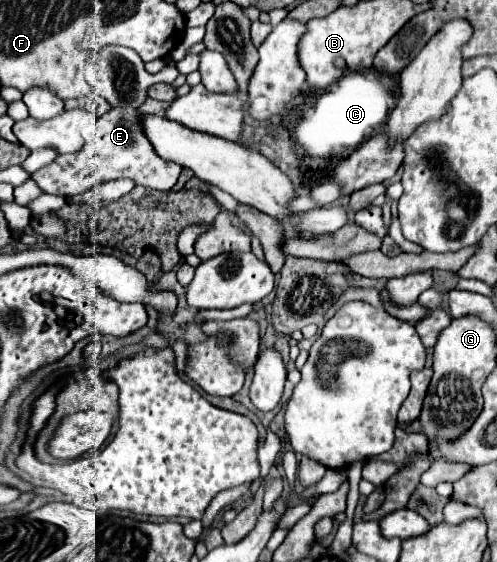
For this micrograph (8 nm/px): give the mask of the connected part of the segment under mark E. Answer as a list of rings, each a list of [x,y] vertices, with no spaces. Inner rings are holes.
[[[107,46],[97,54],[95,66],[91,66],[89,80],[95,92],[99,92],[111,106],[107,114],[99,118],[99,130],[93,142],[85,144],[83,150],[75,154],[59,154],[51,164],[39,168],[31,174],[37,186],[47,194],[57,196],[73,196],[81,194],[101,182],[117,180],[117,178],[131,178],[139,186],[149,186],[151,190],[171,190],[177,184],[181,166],[175,162],[165,162],[157,156],[151,142],[147,140],[143,126],[141,126],[141,106],[147,100],[147,90],[155,82],[173,82],[179,76],[175,66],[165,66],[159,74],[149,74],[133,54],[133,50],[125,50],[121,46]]]

